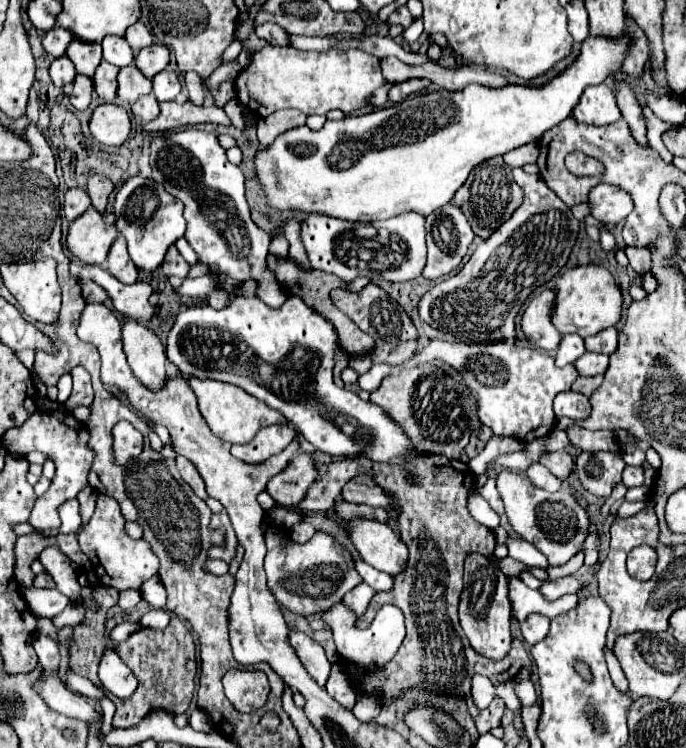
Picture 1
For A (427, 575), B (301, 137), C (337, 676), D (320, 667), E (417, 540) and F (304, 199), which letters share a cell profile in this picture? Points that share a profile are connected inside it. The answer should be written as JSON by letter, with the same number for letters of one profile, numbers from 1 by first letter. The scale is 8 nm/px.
{"A":1,"B":2,"C":3,"D":4,"E":1,"F":2}

